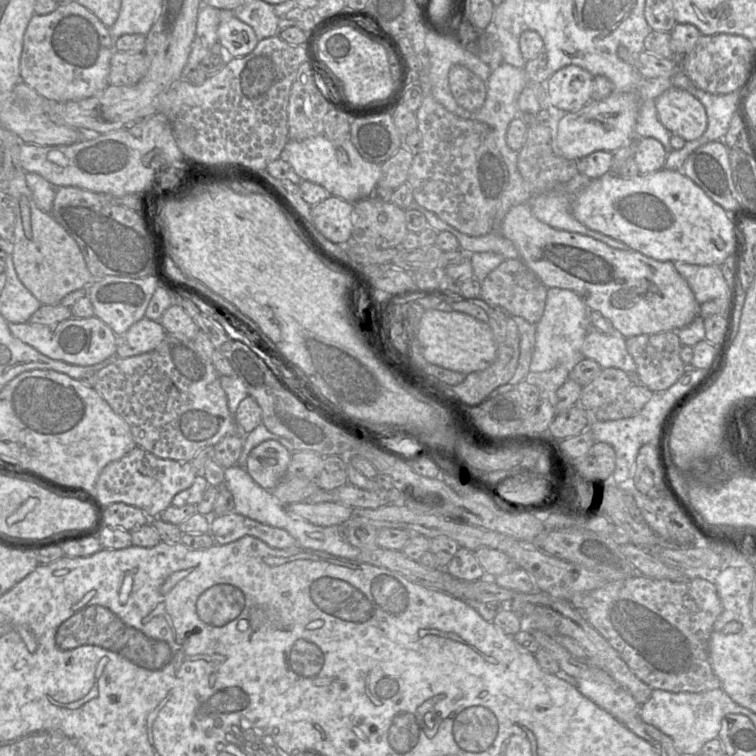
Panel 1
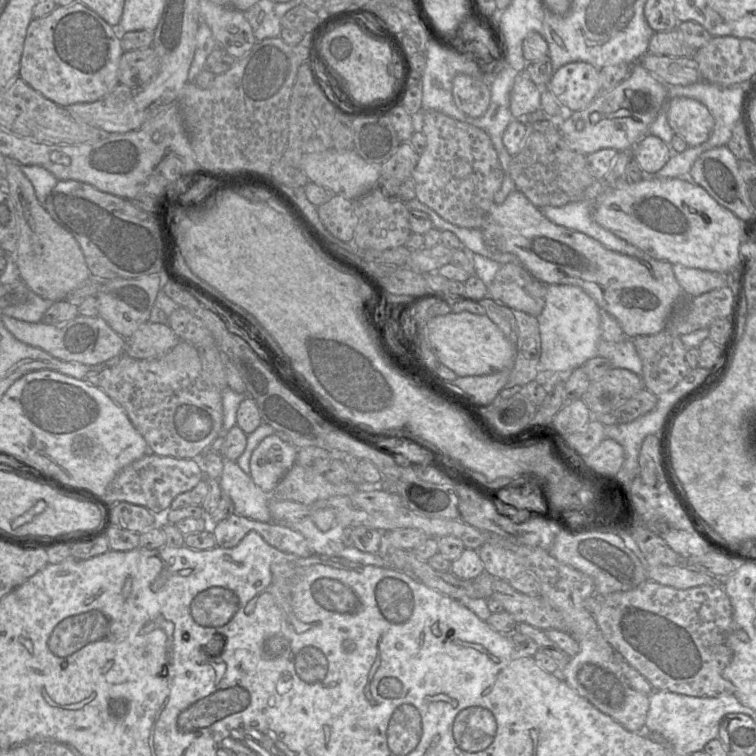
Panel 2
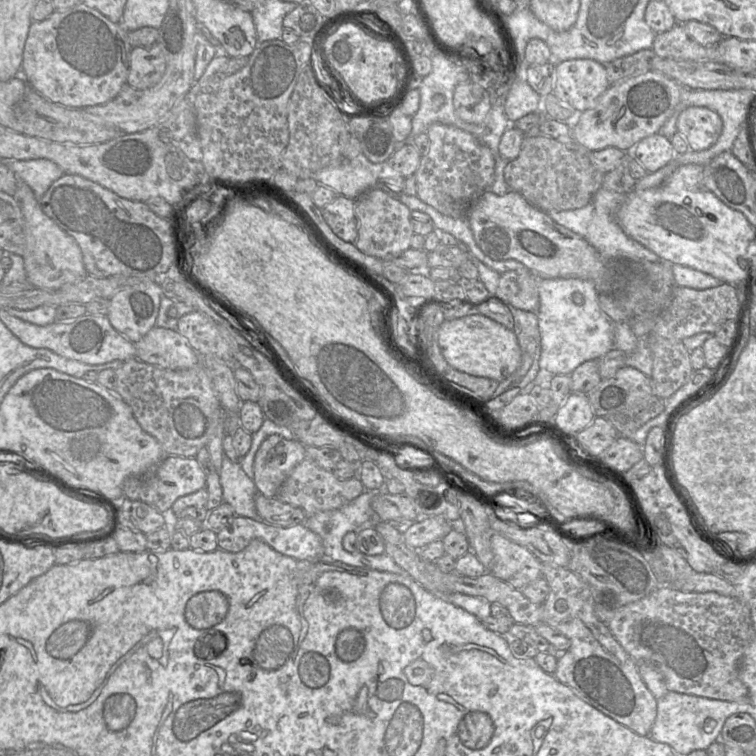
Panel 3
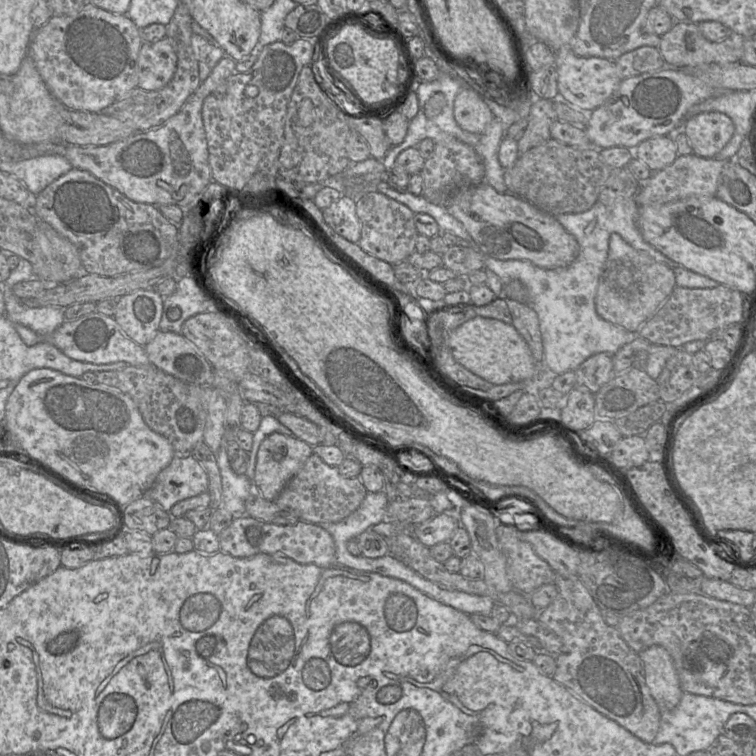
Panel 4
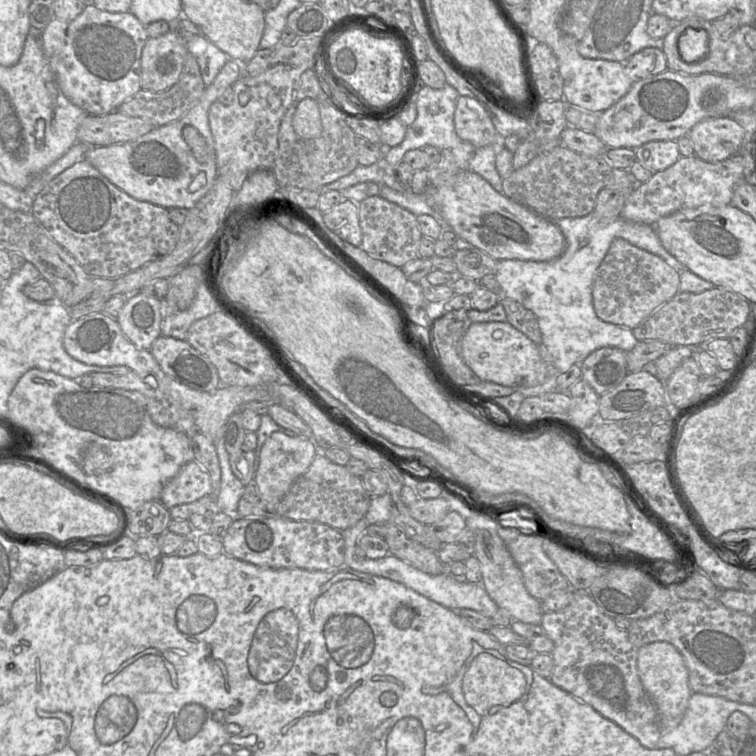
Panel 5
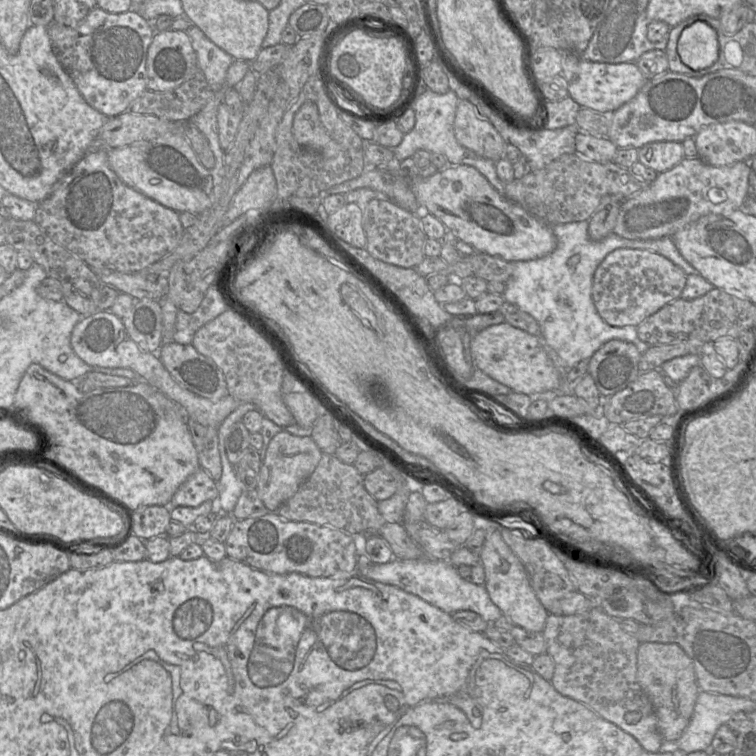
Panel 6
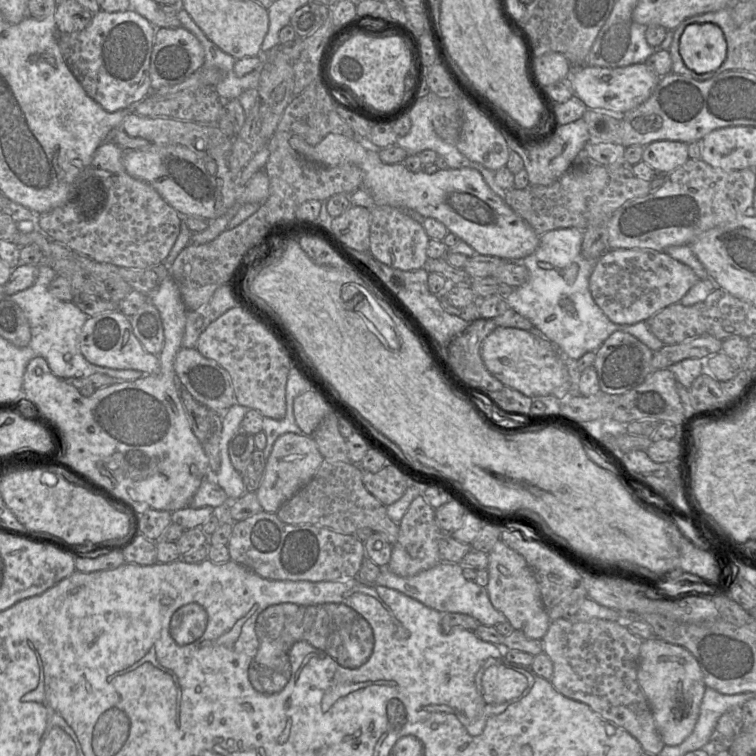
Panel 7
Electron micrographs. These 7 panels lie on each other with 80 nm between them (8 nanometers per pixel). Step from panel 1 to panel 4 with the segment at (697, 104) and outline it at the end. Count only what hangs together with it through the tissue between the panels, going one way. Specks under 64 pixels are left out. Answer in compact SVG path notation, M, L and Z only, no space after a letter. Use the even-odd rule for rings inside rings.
M712 111L687 116L681 130L689 140L693 154L713 158L730 141L735 126L726 114Z

